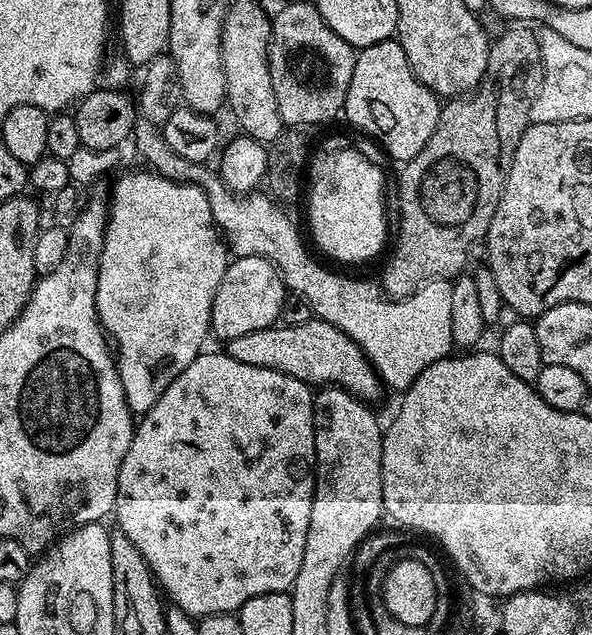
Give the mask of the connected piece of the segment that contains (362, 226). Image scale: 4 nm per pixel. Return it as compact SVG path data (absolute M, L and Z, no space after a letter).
M329 138L321 147L312 151L307 167L307 198L309 194L309 230L313 233L313 242L329 258L337 262L369 262L385 246L385 174L380 165L367 160L357 144L349 143L345 138Z

